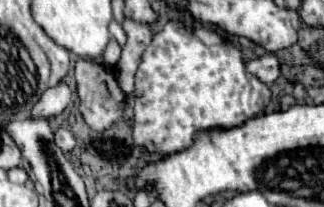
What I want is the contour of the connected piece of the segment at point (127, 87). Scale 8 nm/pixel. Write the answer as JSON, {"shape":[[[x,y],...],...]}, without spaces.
{"shape":[[[123,22],[123,30],[127,34],[127,44],[125,44],[121,60],[117,64],[115,76],[117,76],[117,82],[119,82],[121,90],[125,94],[133,94],[133,78],[135,78],[137,66],[141,62],[141,54],[153,38],[153,24],[129,22],[127,28],[125,28],[125,22]]]}

